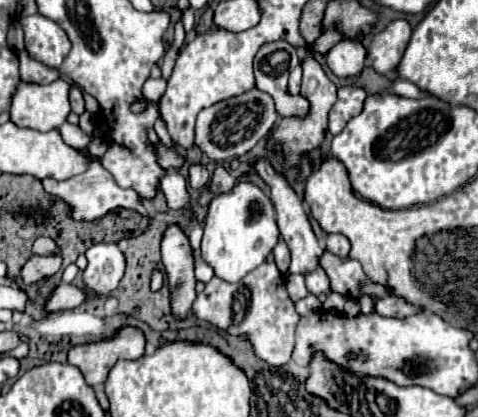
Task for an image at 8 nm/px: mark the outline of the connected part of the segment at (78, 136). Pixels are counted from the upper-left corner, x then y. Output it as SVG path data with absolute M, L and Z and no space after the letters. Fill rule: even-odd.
M64 123L58 131L60 131L64 143L70 145L70 147L76 147L76 149L84 149L84 147L88 145L88 141L92 139L92 137L88 137L80 127L76 127L76 125L72 125L72 123Z

